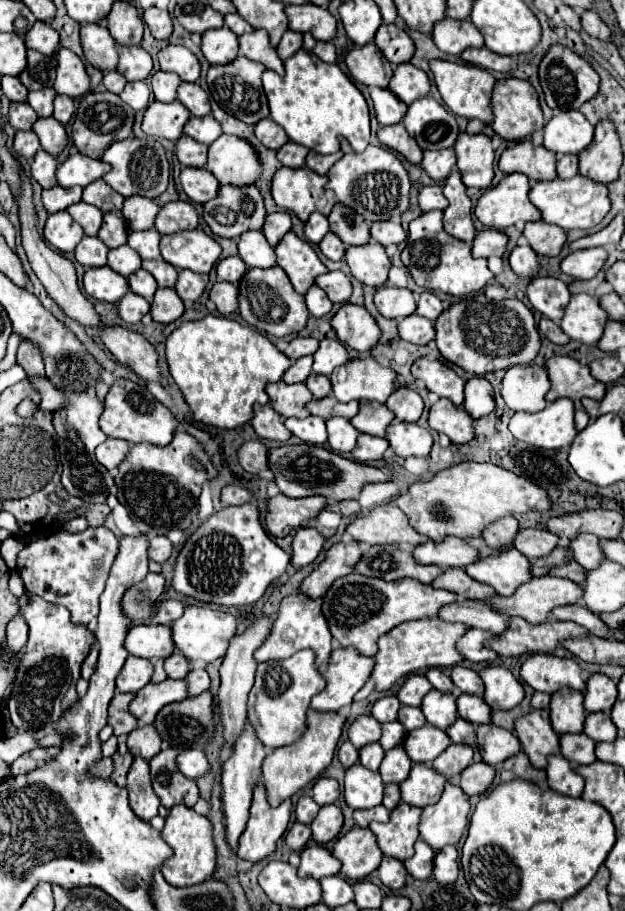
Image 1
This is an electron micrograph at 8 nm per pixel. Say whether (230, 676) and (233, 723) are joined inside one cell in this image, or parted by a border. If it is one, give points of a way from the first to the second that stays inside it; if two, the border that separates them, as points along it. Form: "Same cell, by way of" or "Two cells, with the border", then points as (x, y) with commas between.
Same cell, by way of (226, 701)

